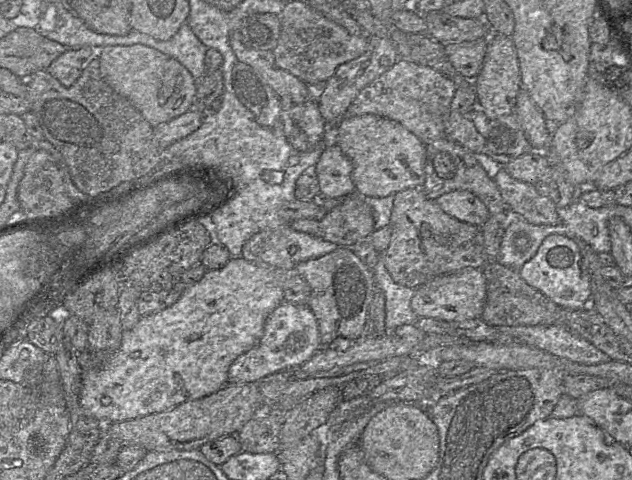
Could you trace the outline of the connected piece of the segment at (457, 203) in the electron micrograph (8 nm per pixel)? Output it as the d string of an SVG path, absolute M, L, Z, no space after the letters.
M455 190L435 199L448 215L468 224L481 226L490 216L486 205L468 190Z

